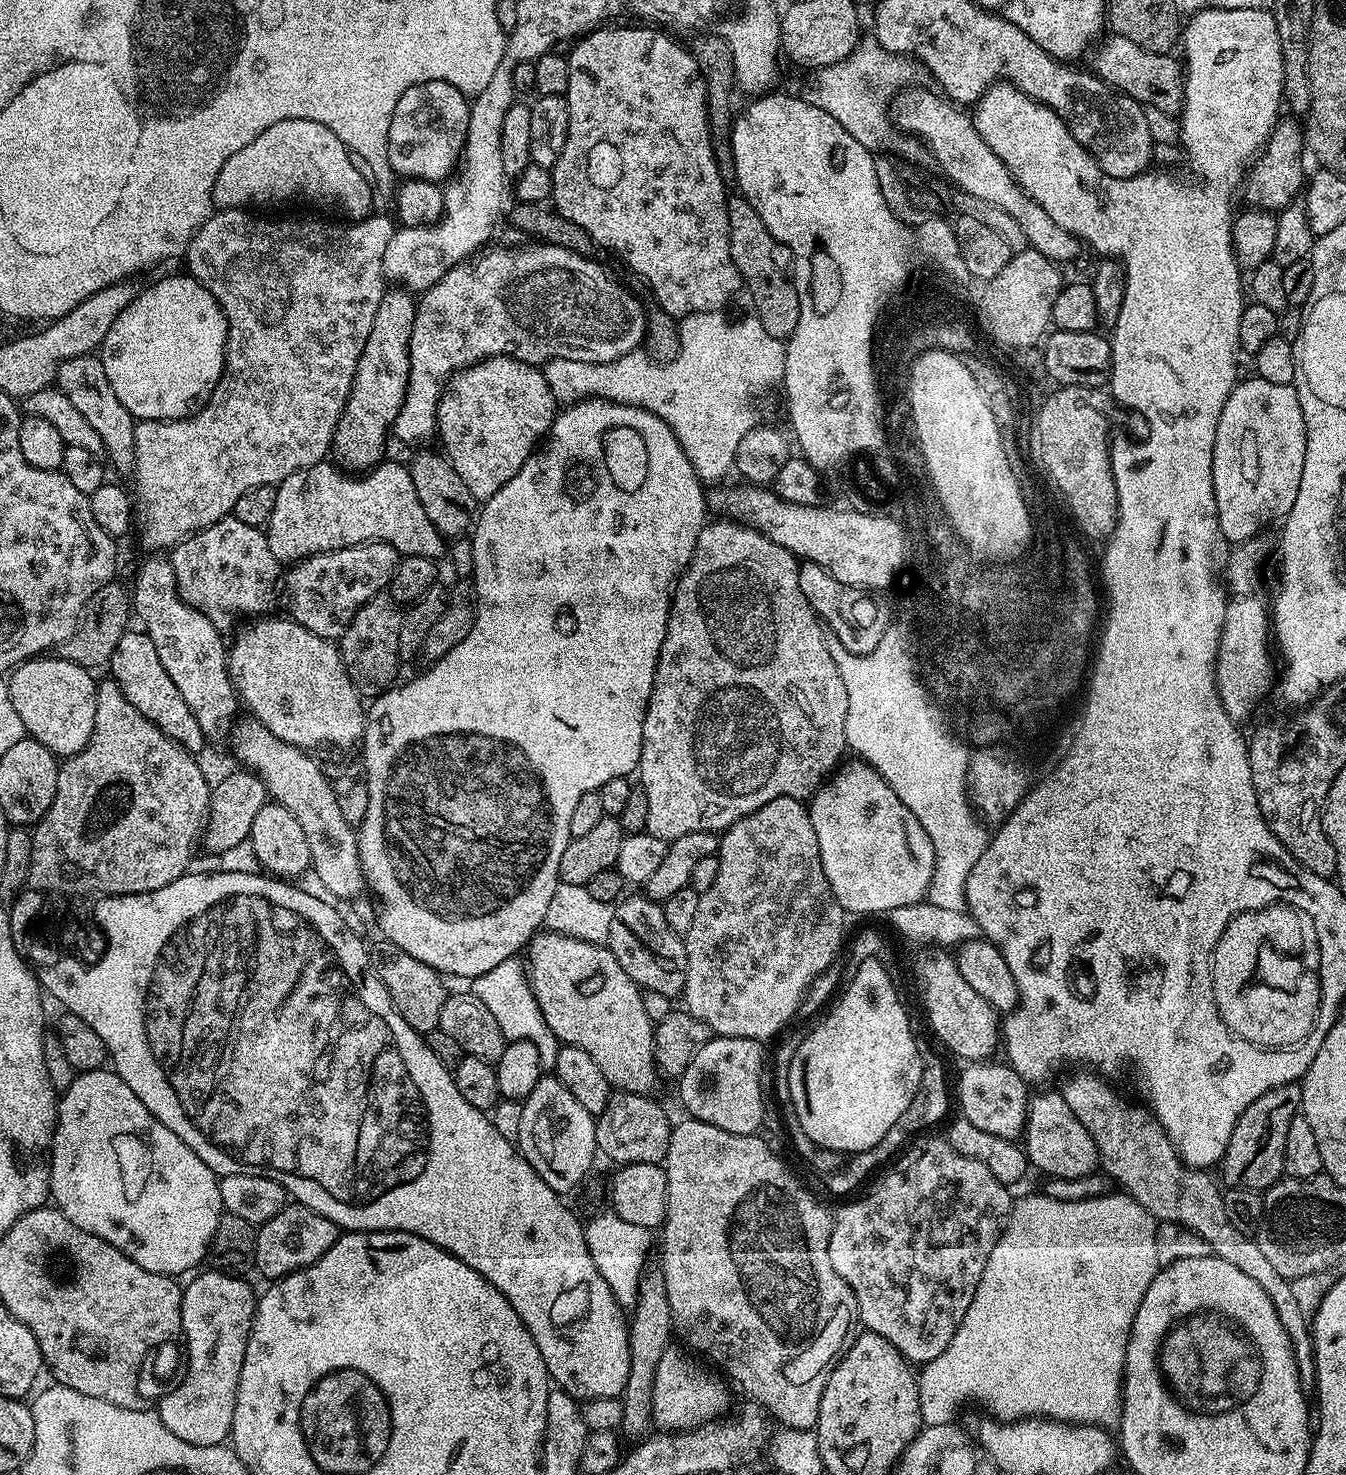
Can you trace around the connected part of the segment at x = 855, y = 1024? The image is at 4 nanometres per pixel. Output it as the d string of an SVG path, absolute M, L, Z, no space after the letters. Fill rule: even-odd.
M861 959L858 964L860 965L857 966L856 973L853 974L852 981L848 984L848 989L844 993L842 993L843 991L839 993L840 1001L833 1006L832 1013L812 1033L809 1031L805 1035L804 1041L794 1054L793 1061L790 1062L788 1076L790 1107L796 1112L797 1120L802 1126L802 1130L805 1131L806 1137L813 1139L818 1146L824 1147L826 1150L841 1154L870 1150L872 1146L877 1146L878 1142L882 1142L882 1138L886 1138L886 1130L890 1130L890 1126L894 1126L894 1122L898 1122L898 1118L902 1118L902 1114L906 1114L922 1078L922 1062L920 1061L922 1048L921 1045L916 1045L916 1036L912 1033L911 1022L908 1021L908 1012L904 1009L904 1004L900 1001L895 986L892 985L891 974L884 969L887 968L885 961Z

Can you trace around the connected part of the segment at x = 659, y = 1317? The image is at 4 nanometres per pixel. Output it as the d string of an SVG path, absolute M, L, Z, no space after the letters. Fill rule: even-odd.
M652 1266L645 1271L643 1281L640 1286L640 1293L636 1299L636 1305L630 1309L630 1319L628 1322L628 1337L630 1338L630 1374L622 1393L624 1402L624 1413L620 1428L628 1431L635 1438L644 1438L653 1431L652 1422L652 1395L654 1394L654 1374L658 1374L658 1362L662 1359L662 1354L674 1340L674 1325L670 1314L670 1298L666 1298L666 1282L659 1267Z

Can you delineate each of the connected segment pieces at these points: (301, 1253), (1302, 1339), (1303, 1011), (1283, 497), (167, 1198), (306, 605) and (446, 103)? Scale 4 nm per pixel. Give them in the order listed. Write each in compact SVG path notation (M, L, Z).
M289 1202L282 1211L274 1214L274 1218L256 1228L254 1268L265 1276L265 1281L275 1282L281 1276L318 1262L318 1258L322 1258L322 1254L326 1254L326 1250L330 1250L330 1246L334 1246L334 1242L341 1235L341 1229L334 1222L330 1222L330 1218L301 1204Z
M1076 1070L1060 1086L1060 1093L1078 1122L1086 1128L1096 1144L1101 1171L1127 1195L1143 1206L1153 1219L1178 1224L1198 1234L1213 1248L1213 1253L1241 1270L1266 1292L1278 1320L1290 1338L1299 1384L1305 1388L1316 1385L1316 1362L1308 1318L1302 1314L1291 1283L1282 1278L1263 1256L1261 1247L1247 1233L1234 1228L1226 1217L1221 1189L1203 1169L1191 1168L1177 1154L1164 1128L1145 1105L1127 1102L1110 1085L1088 1070Z
M1275 902L1257 912L1235 916L1222 930L1222 938L1218 938L1212 951L1212 997L1232 1035L1269 1050L1291 1048L1308 1039L1320 1008L1320 980L1317 969L1313 965L1311 968L1299 952L1313 932L1303 911Z
M1259 378L1251 379L1241 379L1232 389L1230 398L1226 398L1212 447L1212 481L1214 502L1218 506L1218 526L1222 526L1222 534L1232 546L1257 539L1267 524L1283 521L1294 506L1294 498L1298 498L1302 466L1306 462L1306 422L1302 418L1295 383L1275 384Z
M104 1068L77 1074L59 1097L48 1187L51 1203L67 1220L74 1222L78 1230L110 1242L110 1246L138 1262L142 1270L173 1278L201 1267L200 1259L209 1255L214 1230L218 1230L222 1215L216 1173L182 1142L175 1127L162 1126L162 1122L142 1106L138 1094L134 1094L115 1071Z
M375 542L370 544L355 544L353 548L339 548L337 552L319 552L316 556L308 556L304 560L298 560L295 564L291 565L282 576L282 600L284 596L285 602L288 603L287 615L314 634L318 634L322 638L333 642L339 641L340 635L350 626L350 622L354 618L356 611L366 602L370 602L370 598L381 595L381 593L387 589L389 582L392 581L392 575L394 574L397 563L398 554L389 544L378 544Z
M431 80L410 86L406 94L398 98L398 106L394 106L388 135L388 161L397 177L447 181L466 142L469 107L469 97L450 86L450 82Z

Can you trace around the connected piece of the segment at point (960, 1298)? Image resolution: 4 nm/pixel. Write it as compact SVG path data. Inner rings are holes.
M947 1139L932 1140L913 1160L905 1162L901 1168L888 1172L880 1180L880 1185L869 1196L856 1200L853 1204L844 1204L840 1209L835 1209L830 1234L830 1266L838 1270L838 1278L850 1286L850 1290L856 1299L856 1315L859 1323L867 1331L874 1334L882 1334L890 1346L894 1346L904 1356L904 1359L916 1366L930 1363L946 1346L950 1346L950 1338L954 1338L954 1330L966 1318L966 1310L970 1310L970 1302L974 1302L974 1294L978 1290L978 1282L982 1282L982 1272L986 1270L986 1262L990 1258L990 1250L994 1250L996 1239L1007 1221L1008 1214L1012 1210L1014 1196L1011 1196L1009 1185L998 1182L982 1162L974 1162L974 1158L966 1158L966 1154L958 1154L954 1146L950 1146Z

